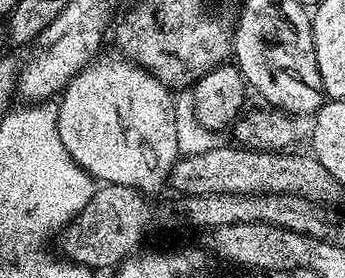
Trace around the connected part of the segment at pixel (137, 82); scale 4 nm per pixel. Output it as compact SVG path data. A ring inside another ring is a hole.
M96 58L78 71L72 77L71 84L61 93L57 103L61 145L65 145L75 164L100 184L120 183L126 187L134 187L148 197L154 196L154 191L168 186L175 160L180 158L175 147L175 101L172 92L165 85L161 85L157 77L153 77L145 68L137 66L130 59L103 58Z

